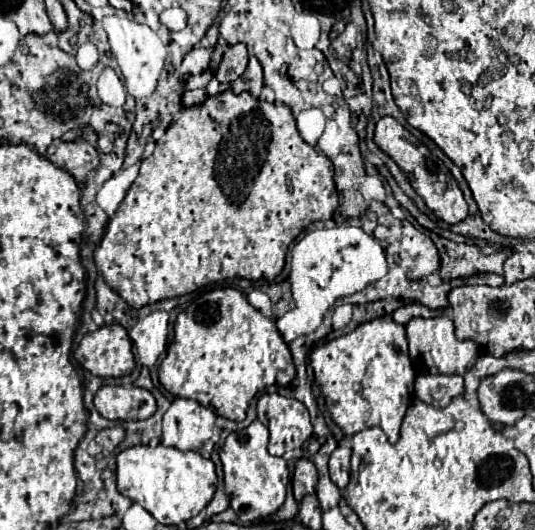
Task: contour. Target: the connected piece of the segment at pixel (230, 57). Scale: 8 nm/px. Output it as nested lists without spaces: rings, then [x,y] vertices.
[[[245,44],[229,46],[227,52],[223,54],[223,60],[219,64],[219,70],[217,70],[215,78],[219,82],[233,82],[233,80],[237,80],[247,68],[247,60],[249,60],[249,56],[247,56]]]

